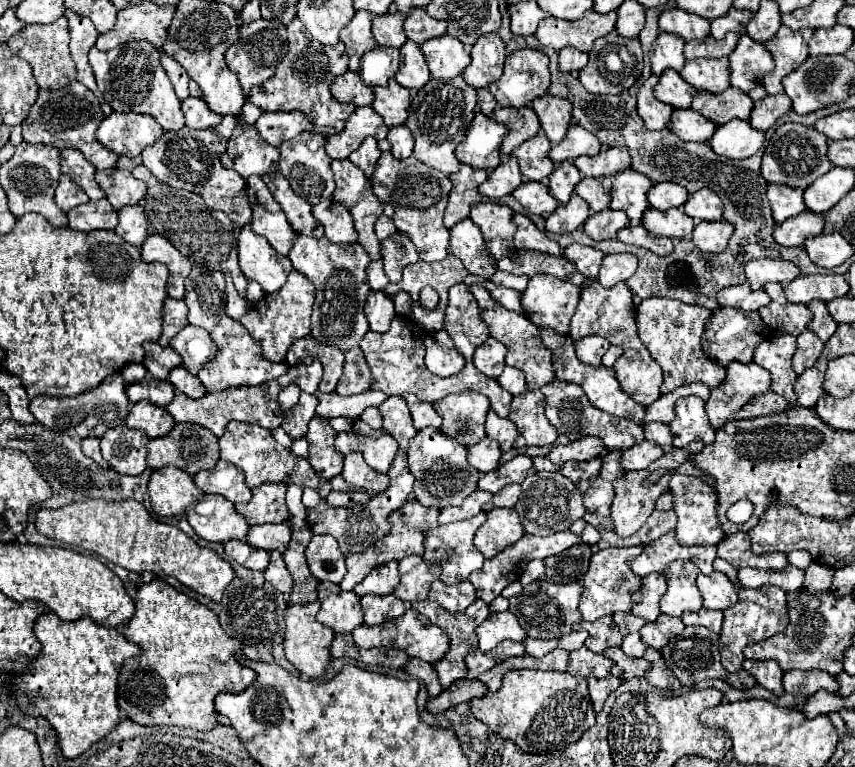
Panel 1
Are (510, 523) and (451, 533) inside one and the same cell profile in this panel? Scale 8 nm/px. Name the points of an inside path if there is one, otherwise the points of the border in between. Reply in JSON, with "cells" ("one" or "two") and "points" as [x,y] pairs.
{"cells":"two","points":[[485,512],[487,516],[486,521],[478,528],[473,539],[474,546],[484,555],[485,559]]}

